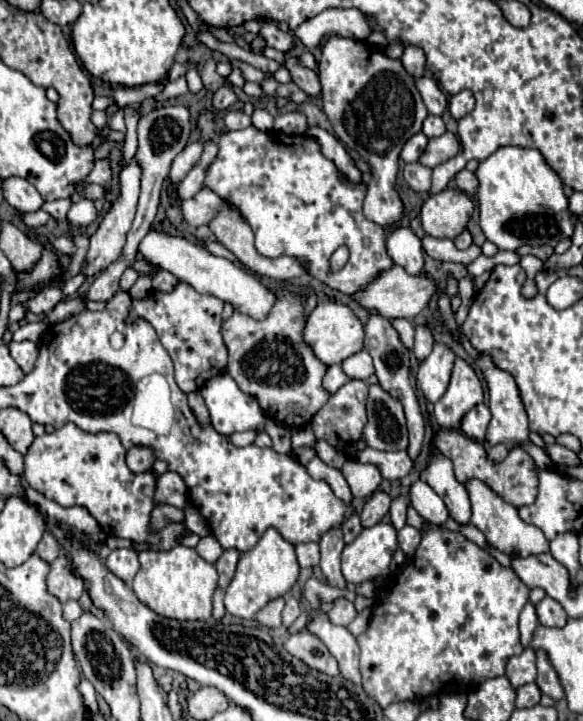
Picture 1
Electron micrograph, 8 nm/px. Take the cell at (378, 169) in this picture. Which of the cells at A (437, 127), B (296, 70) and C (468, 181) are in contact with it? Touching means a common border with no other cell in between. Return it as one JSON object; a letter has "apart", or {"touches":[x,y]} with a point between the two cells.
{"A":{"touches":[423,122]},"B":{"touches":[320,84]},"C":"apart"}

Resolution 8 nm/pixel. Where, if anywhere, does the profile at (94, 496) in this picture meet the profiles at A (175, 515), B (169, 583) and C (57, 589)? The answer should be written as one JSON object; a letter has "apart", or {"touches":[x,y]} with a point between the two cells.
{"A":{"touches":[164,526]},"B":{"touches":[163,549]},"C":"apart"}

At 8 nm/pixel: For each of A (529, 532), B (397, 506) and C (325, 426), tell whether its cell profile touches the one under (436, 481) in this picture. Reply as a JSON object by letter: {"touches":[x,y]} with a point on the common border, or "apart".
{"A":{"touches":[469,501]},"B":"apart","C":"apart"}

